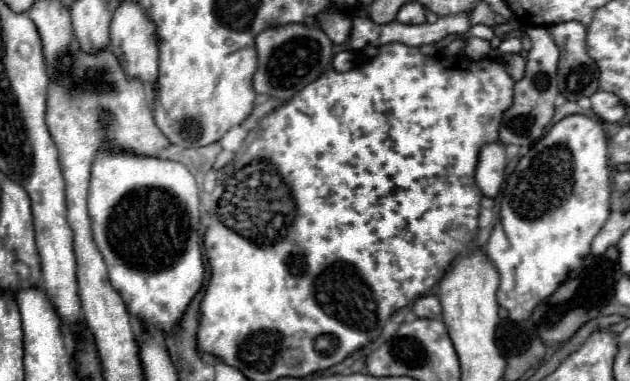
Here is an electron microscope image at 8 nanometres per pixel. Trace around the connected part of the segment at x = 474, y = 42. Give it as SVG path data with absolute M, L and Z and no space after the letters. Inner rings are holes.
M471 38L467 40L467 46L465 46L465 54L473 60L481 60L485 56L491 54L491 42L489 40L483 40L483 38Z

